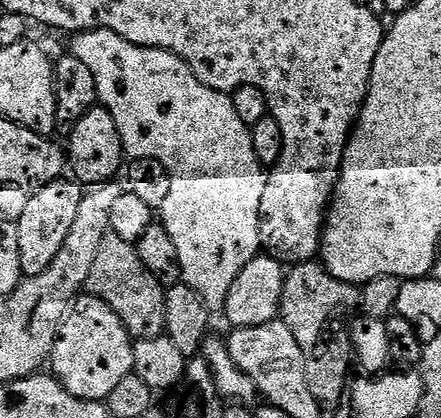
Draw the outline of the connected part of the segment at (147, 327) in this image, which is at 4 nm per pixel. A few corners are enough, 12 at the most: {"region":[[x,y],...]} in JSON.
{"region":[[102,238],[86,292],[133,341],[165,335],[165,285],[135,244]]}

